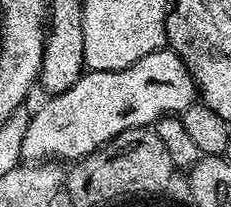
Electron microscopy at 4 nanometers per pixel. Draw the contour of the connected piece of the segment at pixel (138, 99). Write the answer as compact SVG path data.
M169 46L156 50L152 54L144 54L144 58L140 58L140 62L132 62L132 66L128 66L124 70L112 70L111 72L91 72L89 70L83 71L81 78L75 84L68 86L68 90L51 95L46 98L46 101L35 110L26 121L26 129L24 130L24 146L22 147L22 160L26 162L75 162L83 156L92 154L97 148L108 143L110 140L123 134L126 130L133 128L147 128L157 124L162 119L164 114L181 114L185 108L195 103L196 100L196 85L190 72L184 66L184 62L180 57L169 48Z

